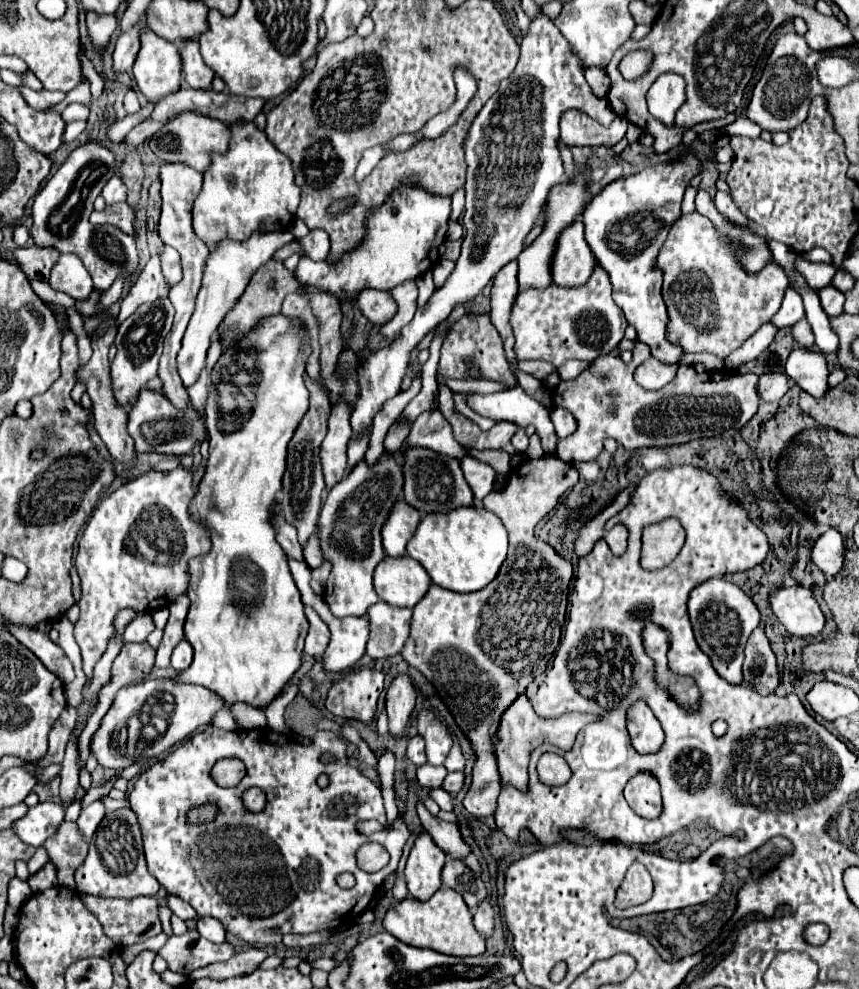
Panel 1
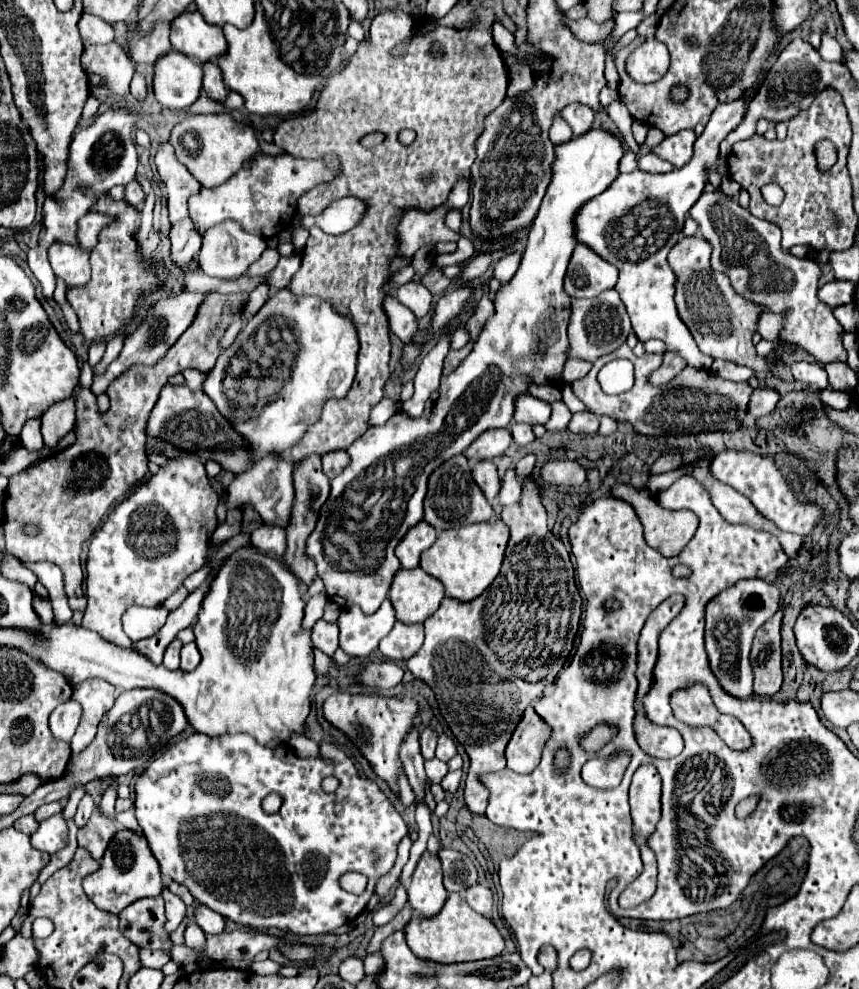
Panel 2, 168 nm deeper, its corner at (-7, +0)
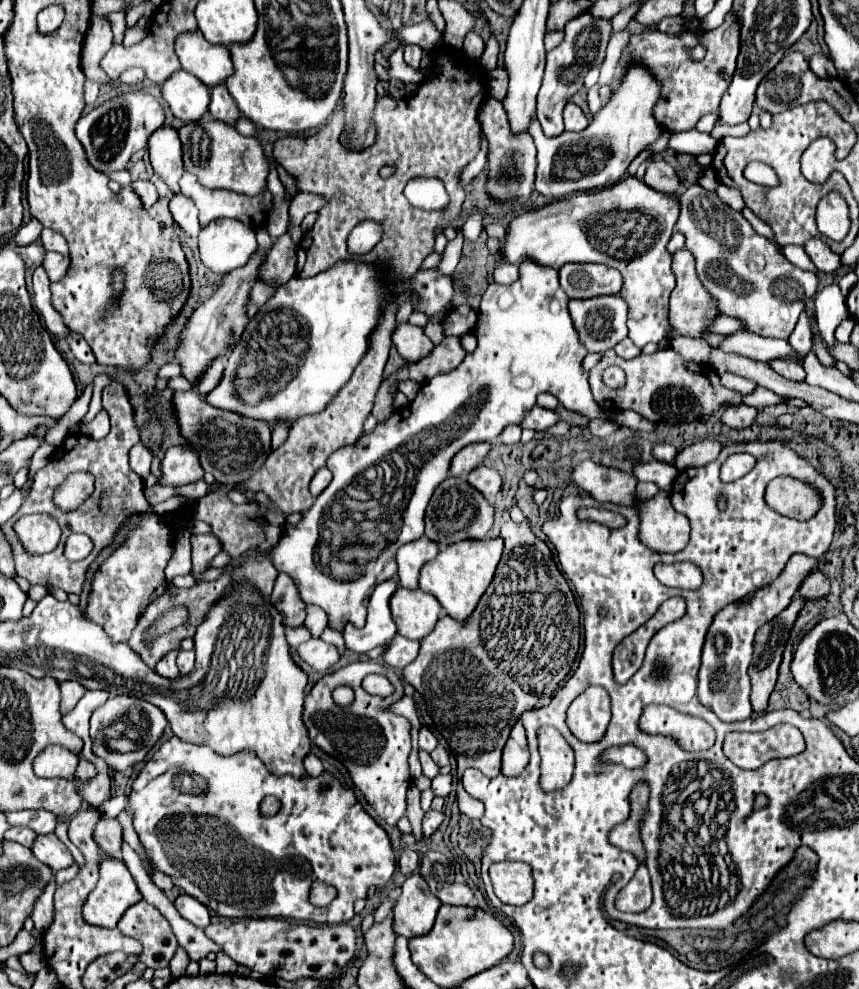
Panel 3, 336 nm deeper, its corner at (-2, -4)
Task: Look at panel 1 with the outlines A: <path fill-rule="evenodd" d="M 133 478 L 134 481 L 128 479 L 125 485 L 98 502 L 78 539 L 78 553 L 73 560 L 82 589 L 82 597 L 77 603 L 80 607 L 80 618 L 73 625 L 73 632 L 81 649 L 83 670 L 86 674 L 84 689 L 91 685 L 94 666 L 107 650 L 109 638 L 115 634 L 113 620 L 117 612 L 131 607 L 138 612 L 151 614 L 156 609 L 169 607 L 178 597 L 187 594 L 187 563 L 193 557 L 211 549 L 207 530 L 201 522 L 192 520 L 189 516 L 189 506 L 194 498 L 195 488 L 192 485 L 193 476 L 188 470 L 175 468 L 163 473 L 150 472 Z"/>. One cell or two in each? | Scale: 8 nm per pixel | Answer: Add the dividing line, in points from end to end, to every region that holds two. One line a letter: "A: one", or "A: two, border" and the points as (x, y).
A: one

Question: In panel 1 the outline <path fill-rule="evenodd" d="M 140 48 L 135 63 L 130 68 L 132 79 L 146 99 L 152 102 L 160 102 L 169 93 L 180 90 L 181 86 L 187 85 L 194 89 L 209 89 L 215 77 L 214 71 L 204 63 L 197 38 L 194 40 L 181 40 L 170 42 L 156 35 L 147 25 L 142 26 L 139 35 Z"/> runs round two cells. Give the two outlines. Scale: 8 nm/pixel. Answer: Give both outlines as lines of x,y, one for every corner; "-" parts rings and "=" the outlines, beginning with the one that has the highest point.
147,25
141,28
139,43
140,48
135,63
130,68
130,74
146,99
152,102
160,102
163,97
180,90
181,86
184,85
179,47
177,42
170,42
156,35
=
197,38
177,42
180,58
182,58
182,73
184,85
194,89
209,89
215,77
214,71
204,63

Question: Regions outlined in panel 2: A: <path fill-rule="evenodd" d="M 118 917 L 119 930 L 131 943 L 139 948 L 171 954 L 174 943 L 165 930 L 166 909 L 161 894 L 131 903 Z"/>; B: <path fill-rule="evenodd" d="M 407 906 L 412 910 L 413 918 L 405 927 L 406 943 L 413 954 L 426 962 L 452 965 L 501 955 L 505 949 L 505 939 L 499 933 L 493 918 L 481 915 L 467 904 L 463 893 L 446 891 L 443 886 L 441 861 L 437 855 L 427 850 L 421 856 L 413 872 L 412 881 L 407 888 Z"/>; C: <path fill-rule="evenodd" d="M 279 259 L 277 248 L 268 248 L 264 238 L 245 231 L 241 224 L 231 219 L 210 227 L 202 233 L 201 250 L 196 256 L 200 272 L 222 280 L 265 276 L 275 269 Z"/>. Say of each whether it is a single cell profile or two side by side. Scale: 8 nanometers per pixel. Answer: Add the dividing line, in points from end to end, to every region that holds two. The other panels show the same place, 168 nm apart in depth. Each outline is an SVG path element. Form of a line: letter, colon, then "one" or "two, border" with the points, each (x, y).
A: one
B: two, border (449, 893), (444, 904), (435, 915), (428, 918), (421, 916), (413, 917)
C: two, border (267, 247), (242, 273), (242, 277)

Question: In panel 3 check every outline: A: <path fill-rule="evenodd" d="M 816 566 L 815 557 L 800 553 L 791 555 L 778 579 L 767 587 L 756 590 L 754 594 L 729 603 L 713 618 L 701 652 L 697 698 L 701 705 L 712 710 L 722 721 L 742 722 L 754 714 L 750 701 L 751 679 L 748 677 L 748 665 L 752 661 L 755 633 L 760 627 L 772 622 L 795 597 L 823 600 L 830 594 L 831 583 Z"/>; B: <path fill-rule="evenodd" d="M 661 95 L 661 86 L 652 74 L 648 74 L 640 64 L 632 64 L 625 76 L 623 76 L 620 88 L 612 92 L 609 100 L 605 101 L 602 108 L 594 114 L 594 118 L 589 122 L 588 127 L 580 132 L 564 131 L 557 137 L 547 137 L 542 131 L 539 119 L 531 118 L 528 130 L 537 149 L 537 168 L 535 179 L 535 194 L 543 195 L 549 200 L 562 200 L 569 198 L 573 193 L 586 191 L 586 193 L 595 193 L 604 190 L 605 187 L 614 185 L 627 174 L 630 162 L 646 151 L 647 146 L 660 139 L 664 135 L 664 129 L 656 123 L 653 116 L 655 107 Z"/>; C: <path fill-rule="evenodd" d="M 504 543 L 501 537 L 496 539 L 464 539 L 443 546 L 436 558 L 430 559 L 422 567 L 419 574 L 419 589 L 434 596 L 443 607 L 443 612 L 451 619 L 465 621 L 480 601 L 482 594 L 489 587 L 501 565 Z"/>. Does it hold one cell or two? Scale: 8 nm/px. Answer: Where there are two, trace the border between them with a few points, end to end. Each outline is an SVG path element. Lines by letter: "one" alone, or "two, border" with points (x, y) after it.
A: two, border (815, 566), (799, 583), (796, 592), (797, 596)
B: one
C: one

